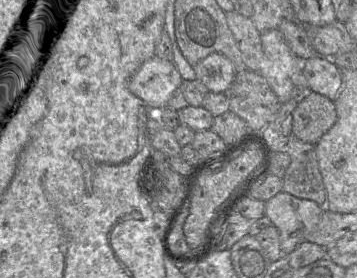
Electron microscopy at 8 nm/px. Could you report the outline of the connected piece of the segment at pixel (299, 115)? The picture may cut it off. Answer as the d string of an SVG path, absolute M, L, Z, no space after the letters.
M309 91L293 111L292 137L316 144L336 121L334 101L317 92Z

